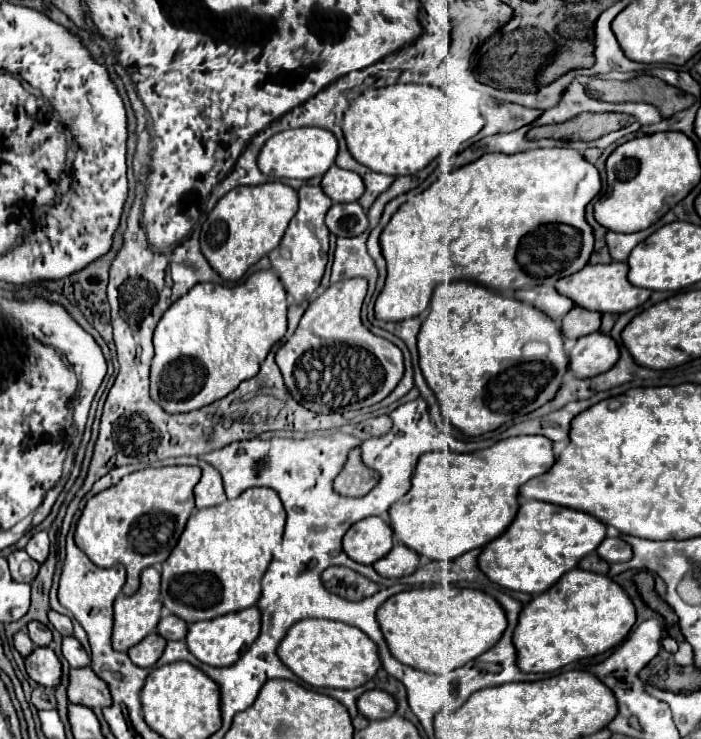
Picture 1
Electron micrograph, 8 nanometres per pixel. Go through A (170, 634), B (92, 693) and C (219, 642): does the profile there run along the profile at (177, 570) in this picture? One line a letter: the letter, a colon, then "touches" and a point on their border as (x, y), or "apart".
A: touches (179, 617)
B: apart
C: touches (222, 614)

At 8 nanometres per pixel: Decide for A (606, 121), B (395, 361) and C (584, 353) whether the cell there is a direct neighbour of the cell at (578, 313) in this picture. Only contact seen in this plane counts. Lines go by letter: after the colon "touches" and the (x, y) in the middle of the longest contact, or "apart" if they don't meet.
A: apart
B: apart
C: touches (585, 335)

